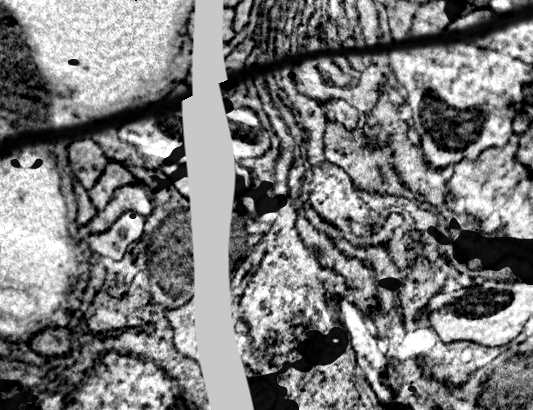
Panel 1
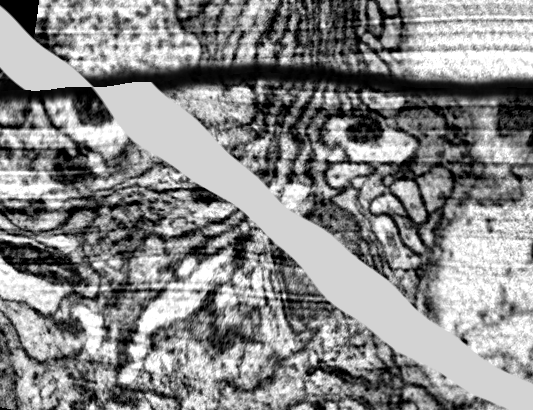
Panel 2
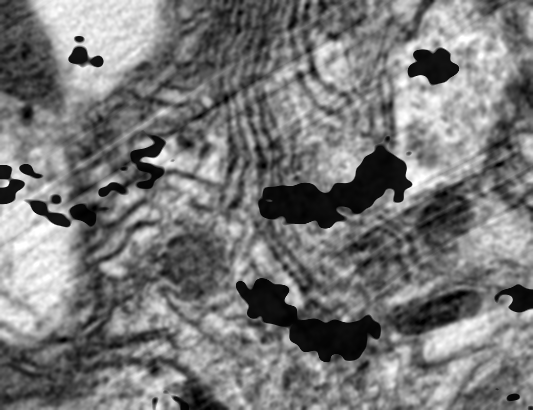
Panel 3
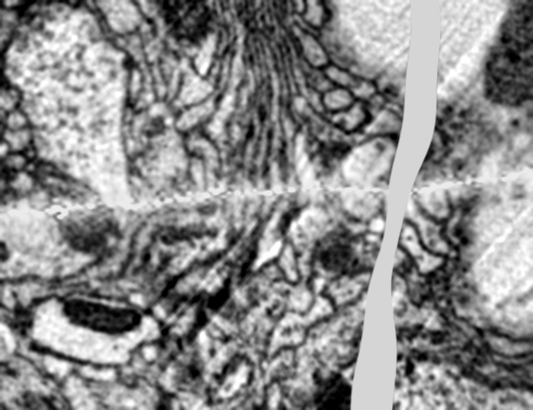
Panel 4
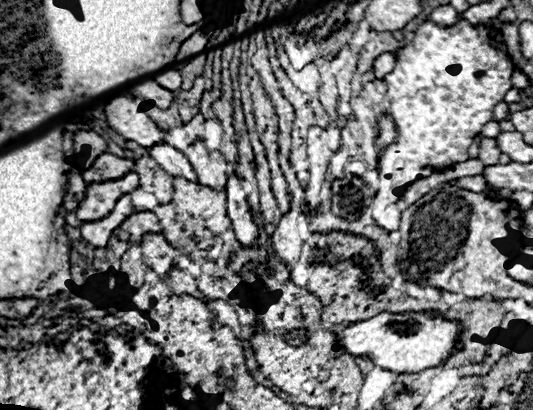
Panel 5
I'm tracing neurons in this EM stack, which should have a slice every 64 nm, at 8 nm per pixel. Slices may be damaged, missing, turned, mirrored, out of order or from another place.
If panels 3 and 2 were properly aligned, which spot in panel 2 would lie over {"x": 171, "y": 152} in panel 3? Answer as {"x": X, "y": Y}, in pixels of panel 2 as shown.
{"x": 385, "y": 145}

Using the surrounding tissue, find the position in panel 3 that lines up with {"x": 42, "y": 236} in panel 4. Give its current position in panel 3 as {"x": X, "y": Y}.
{"x": 488, "y": 238}

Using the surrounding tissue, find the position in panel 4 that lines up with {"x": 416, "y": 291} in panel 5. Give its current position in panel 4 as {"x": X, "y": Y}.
{"x": 103, "y": 283}

